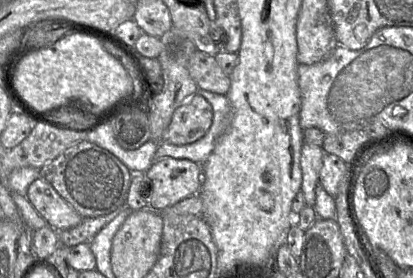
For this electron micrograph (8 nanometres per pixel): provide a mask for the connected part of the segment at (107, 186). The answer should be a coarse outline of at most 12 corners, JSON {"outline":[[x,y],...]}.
{"outline":[[87,140],[40,168],[83,218],[126,205],[131,171]]}

